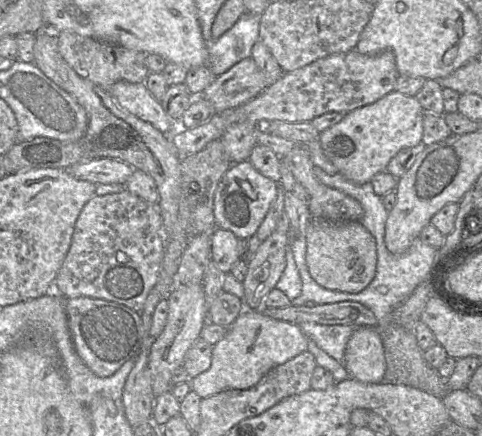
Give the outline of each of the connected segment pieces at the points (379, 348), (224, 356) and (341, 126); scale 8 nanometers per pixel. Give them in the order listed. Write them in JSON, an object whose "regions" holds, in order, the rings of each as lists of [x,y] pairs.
{"regions":[[[[358,327],[351,335],[343,365],[350,378],[362,383],[381,383],[386,371],[386,359],[381,335],[375,327]]],[[[245,308],[235,322],[227,328],[225,336],[213,346],[212,363],[208,370],[191,379],[191,389],[202,399],[225,390],[245,390],[255,386],[272,368],[286,363],[307,351],[308,338],[299,325],[273,319],[261,310]]],[[[392,91],[376,102],[355,109],[334,126],[320,133],[325,155],[348,180],[362,185],[370,182],[402,149],[422,143],[426,111],[417,98]]]]}

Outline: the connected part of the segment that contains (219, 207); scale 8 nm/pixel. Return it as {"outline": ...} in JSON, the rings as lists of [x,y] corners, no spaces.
{"outline":[[[247,159],[232,164],[221,178],[214,195],[216,228],[233,232],[239,239],[256,234],[278,192],[279,182],[262,175]]]}

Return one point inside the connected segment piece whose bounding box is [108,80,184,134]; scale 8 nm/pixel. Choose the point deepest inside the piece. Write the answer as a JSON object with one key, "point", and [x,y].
{"point":[135,98]}

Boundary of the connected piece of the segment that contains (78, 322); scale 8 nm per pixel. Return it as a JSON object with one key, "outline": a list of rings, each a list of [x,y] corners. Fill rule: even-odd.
{"outline":[[[77,297],[65,302],[68,328],[74,348],[86,366],[99,377],[114,374],[126,361],[137,357],[142,346],[141,313],[113,301]]]}

